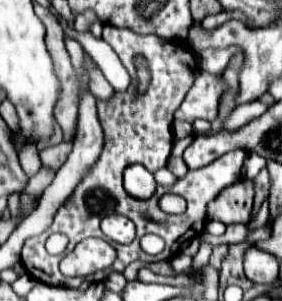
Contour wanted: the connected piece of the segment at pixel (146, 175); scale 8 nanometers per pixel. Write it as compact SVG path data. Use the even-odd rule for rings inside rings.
M131 164L125 168L123 185L125 190L135 198L149 198L157 186L153 174L141 164Z

